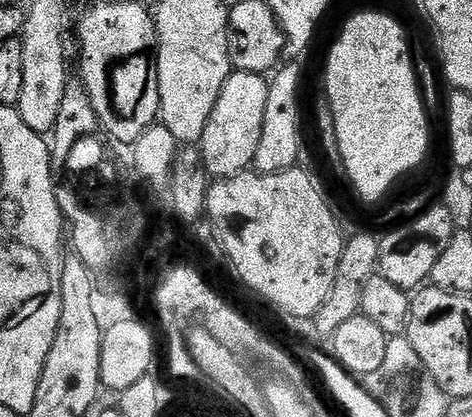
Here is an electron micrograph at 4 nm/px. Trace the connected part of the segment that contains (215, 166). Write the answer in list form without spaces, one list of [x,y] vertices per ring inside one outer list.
[[[233,70],[226,85],[222,85],[222,93],[218,93],[214,113],[210,113],[210,121],[206,121],[206,133],[198,144],[209,176],[231,179],[234,175],[245,174],[255,164],[266,117],[268,85],[269,80],[264,75],[237,70]]]

